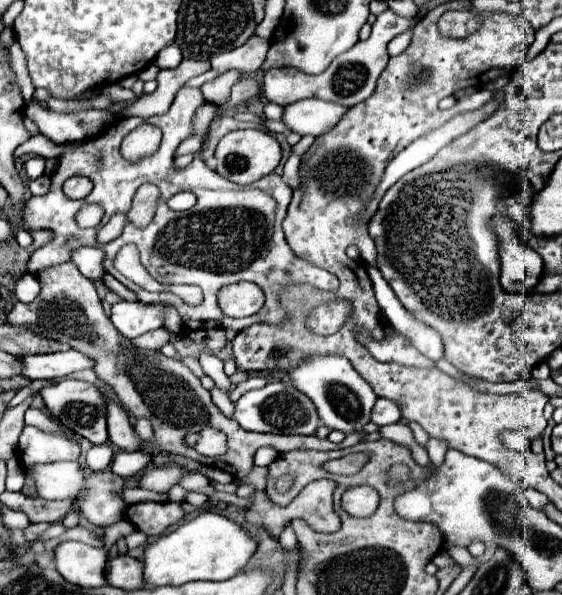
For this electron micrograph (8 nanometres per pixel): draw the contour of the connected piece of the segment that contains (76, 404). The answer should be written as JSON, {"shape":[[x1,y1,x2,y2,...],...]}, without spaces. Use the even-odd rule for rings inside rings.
{"shape":[[66,378,54,386,48,386,40,390,48,410,74,434,88,438,92,444,104,444,108,440,108,428,106,428,106,400,98,386]]}

